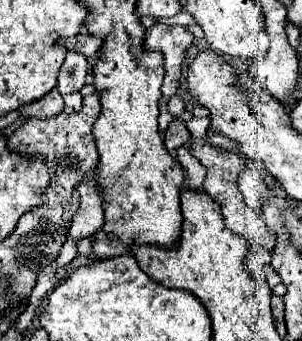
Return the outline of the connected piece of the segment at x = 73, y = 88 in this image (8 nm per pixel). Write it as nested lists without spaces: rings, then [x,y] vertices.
[[[69,51],[57,77],[59,93],[61,95],[77,93],[85,85],[85,77],[87,77],[87,57],[77,51]]]

